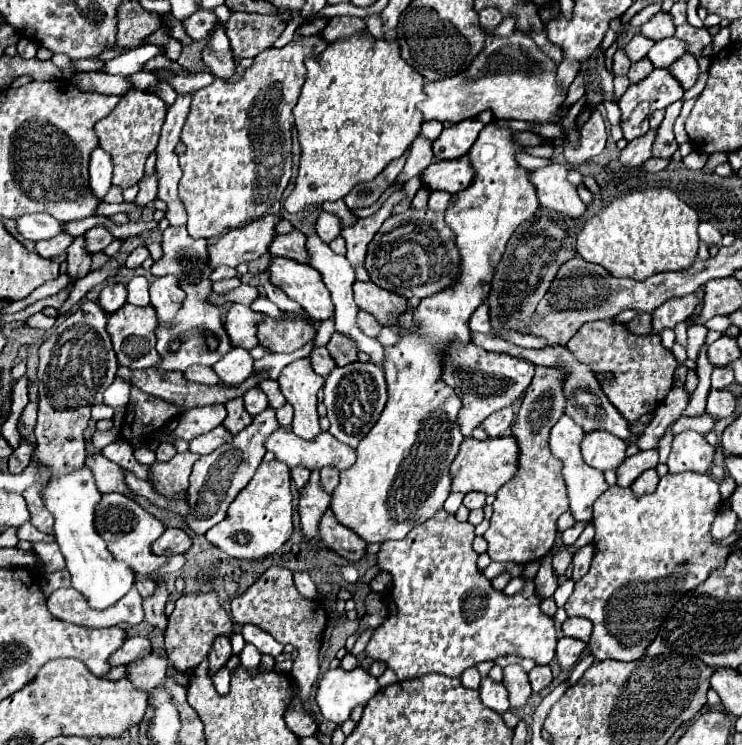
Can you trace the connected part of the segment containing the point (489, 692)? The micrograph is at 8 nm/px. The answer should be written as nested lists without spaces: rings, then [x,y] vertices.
[[[483,677],[481,685],[479,685],[479,695],[485,707],[497,711],[497,713],[505,713],[509,711],[509,697],[507,697],[507,689],[501,683],[495,683],[491,677]]]

